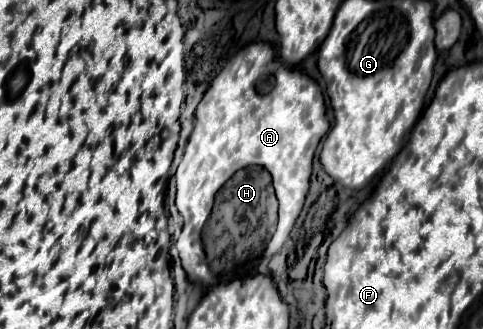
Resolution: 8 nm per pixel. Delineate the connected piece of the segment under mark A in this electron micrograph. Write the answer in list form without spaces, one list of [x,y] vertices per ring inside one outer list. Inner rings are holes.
[[[265,42],[247,44],[213,78],[197,106],[195,128],[175,172],[177,210],[183,216],[183,232],[177,240],[177,250],[191,282],[203,282],[207,286],[219,282],[207,264],[201,228],[211,214],[213,198],[219,188],[245,166],[259,164],[271,174],[279,202],[279,220],[265,254],[271,256],[281,250],[303,208],[309,190],[313,154],[319,140],[327,134],[325,120],[325,100],[319,84],[299,70],[285,68],[275,50]],[[265,76],[273,76],[273,88],[267,94],[261,94],[257,82]]]

